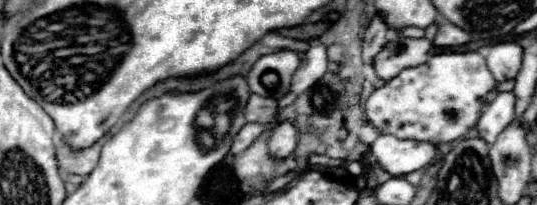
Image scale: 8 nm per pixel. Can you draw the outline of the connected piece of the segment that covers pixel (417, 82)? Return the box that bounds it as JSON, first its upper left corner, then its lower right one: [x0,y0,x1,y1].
[367,52,497,142]

